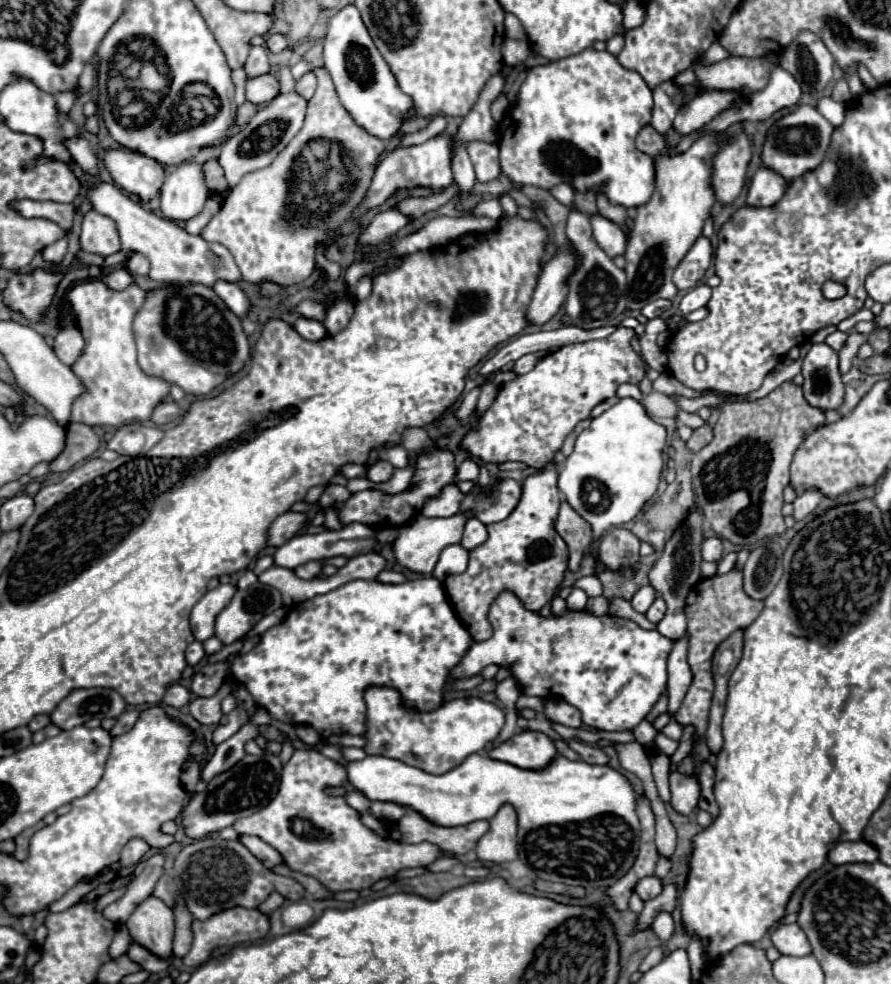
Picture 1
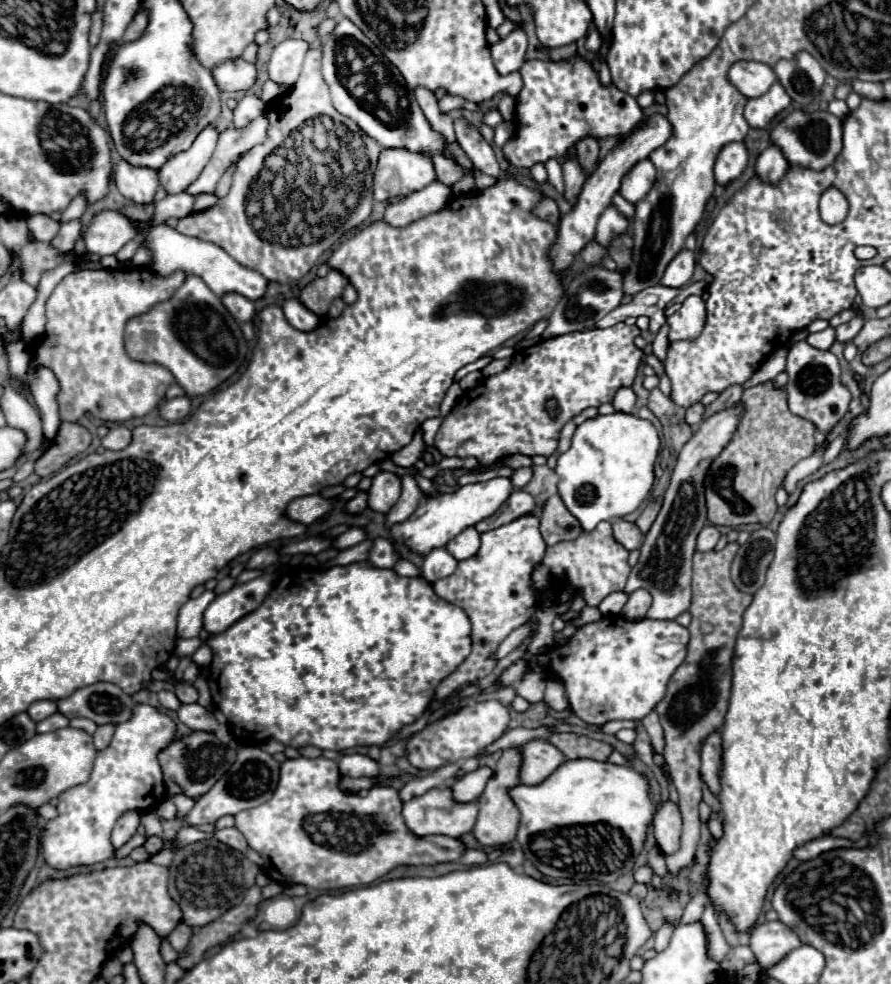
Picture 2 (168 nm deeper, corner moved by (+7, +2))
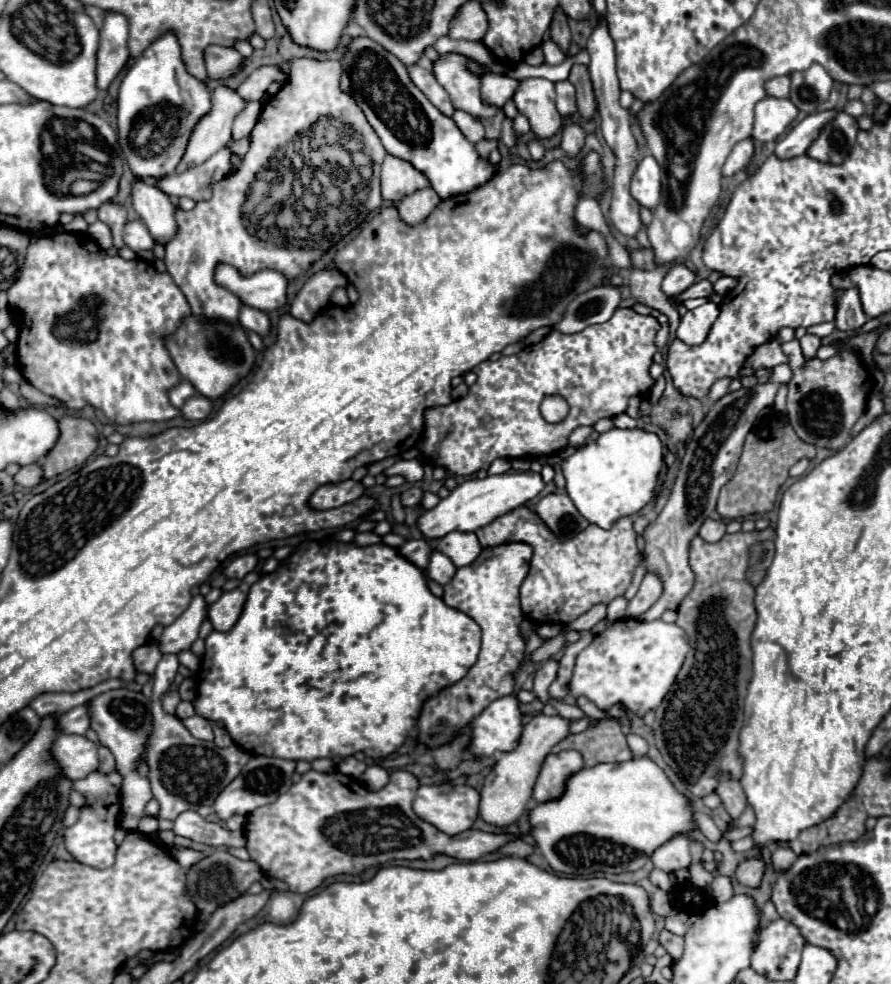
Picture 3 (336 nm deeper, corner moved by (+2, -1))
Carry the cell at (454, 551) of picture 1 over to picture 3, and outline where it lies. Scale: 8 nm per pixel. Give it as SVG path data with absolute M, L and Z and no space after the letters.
M434 552L432 556L430 556L430 564L428 564L428 576L434 580L434 582L438 582L438 584L448 584L450 580L452 580L452 576L454 576L454 572L456 572L456 566L454 566L454 562L448 558L448 556L444 556L442 552Z

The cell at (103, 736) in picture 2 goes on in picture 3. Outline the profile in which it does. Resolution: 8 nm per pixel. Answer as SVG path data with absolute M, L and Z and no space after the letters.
M98 744L98 756L100 756L100 772L112 772L116 768L114 756L108 748L102 748L102 744Z

